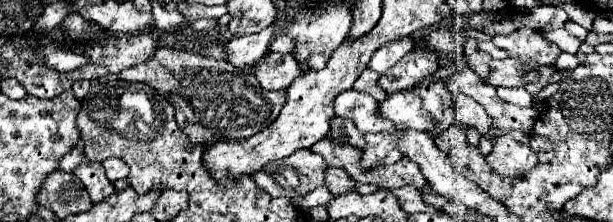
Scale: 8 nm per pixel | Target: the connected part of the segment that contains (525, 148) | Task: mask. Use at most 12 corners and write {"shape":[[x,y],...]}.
{"shape":[[529,136],[495,140],[485,162],[499,176],[523,178],[537,164]]}

